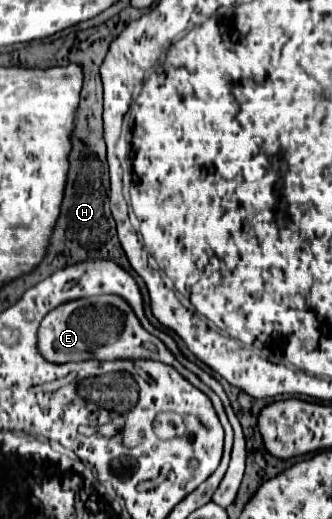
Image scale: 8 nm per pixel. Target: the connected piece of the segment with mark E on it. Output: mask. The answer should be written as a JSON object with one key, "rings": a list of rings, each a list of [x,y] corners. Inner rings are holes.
{"rings":[[[100,295],[90,299],[76,299],[52,309],[38,327],[38,351],[50,363],[68,361],[118,361],[118,359],[152,359],[174,367],[176,357],[166,349],[166,345],[142,329],[130,305],[116,295]]]}

